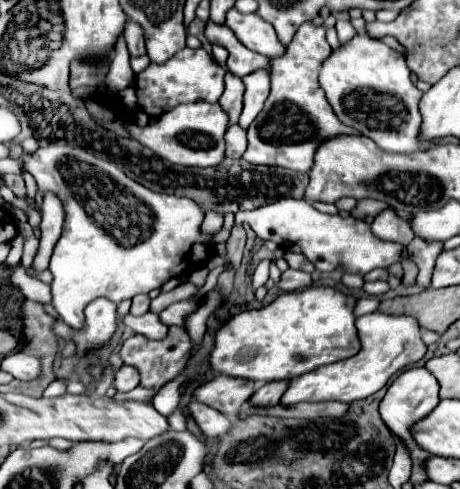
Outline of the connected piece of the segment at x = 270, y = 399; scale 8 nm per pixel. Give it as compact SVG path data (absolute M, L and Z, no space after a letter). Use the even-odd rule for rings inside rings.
M273 381L273 383L265 383L263 387L259 387L253 395L253 399L249 403L253 405L277 405L283 397L283 393L287 391L289 381Z

